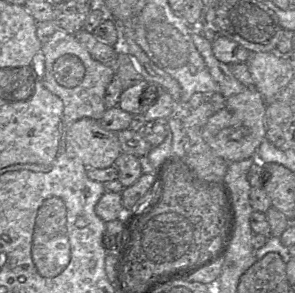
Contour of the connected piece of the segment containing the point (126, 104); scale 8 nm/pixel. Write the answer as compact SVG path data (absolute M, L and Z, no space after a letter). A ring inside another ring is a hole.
M142 79L123 90L117 106L131 115L145 114L162 92L163 89L159 86Z

